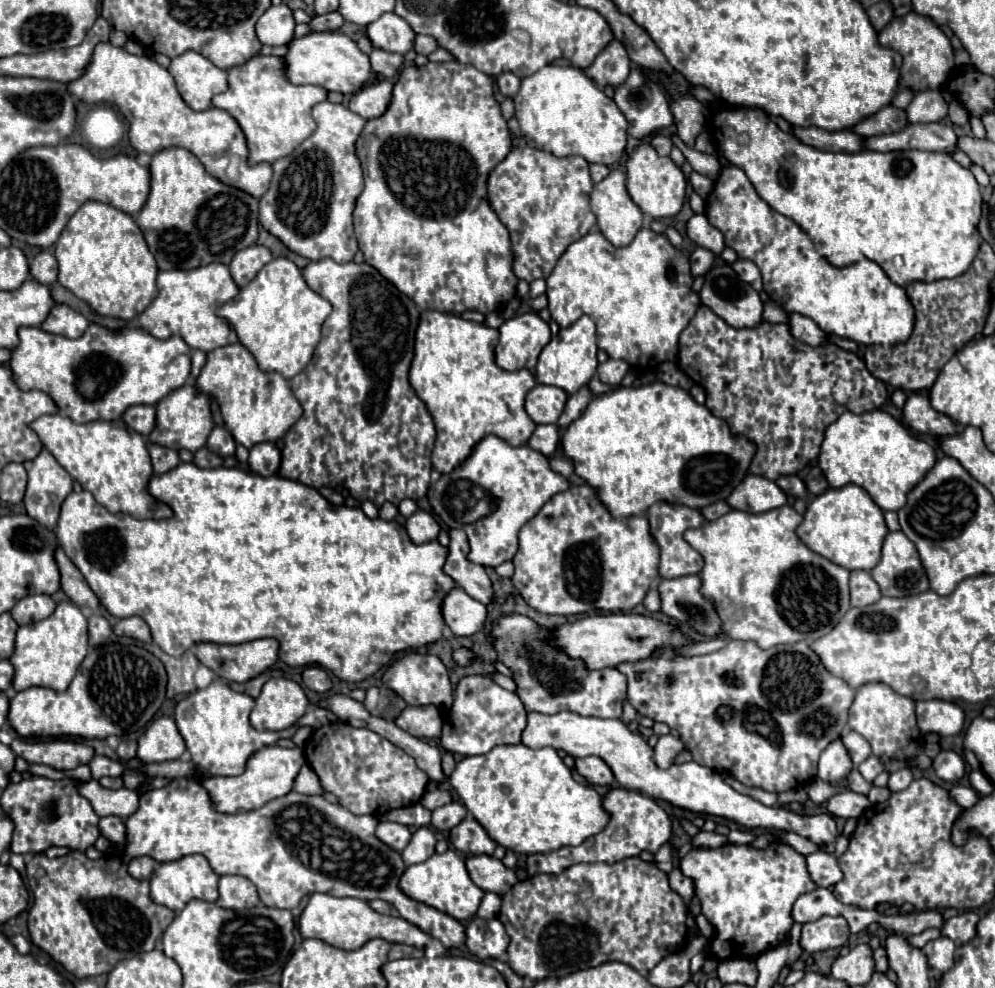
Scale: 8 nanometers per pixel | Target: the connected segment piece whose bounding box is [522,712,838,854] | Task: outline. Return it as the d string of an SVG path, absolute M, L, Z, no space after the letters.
M558 712L558 714L528 714L528 726L522 734L522 744L530 748L544 748L552 746L556 750L564 750L574 758L584 756L598 756L604 762L608 762L616 782L622 788L636 790L640 794L646 794L656 800L666 800L678 808L696 812L696 814L708 814L708 816L722 816L728 818L746 830L754 828L766 828L766 830L780 830L780 832L796 832L810 842L814 842L820 850L832 854L836 844L836 822L830 814L798 814L784 810L780 806L764 806L762 802L736 792L732 786L728 786L720 774L712 768L700 766L698 762L684 762L684 764L672 764L670 768L662 770L654 762L654 750L648 746L648 742L640 736L628 730L628 726L622 720L602 720L602 718L584 718L574 712Z

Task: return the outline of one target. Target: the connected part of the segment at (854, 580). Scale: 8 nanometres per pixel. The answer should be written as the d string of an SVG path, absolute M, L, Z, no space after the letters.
M866 570L850 572L850 606L870 606L880 600L880 588Z

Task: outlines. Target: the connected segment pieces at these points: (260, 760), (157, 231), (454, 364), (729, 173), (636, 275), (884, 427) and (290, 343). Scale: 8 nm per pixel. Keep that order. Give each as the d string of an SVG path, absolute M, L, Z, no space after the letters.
M268 746L258 752L254 752L248 762L246 770L240 776L224 778L224 776L212 776L204 772L204 782L200 786L210 794L210 800L214 804L216 812L226 812L226 814L240 814L248 810L256 810L264 806L268 800L284 796L292 790L294 776L298 774L300 766L304 764L304 752L302 748L280 748L280 746Z
M164 148L152 156L150 162L150 196L144 208L134 216L140 226L150 252L154 254L160 270L180 268L190 270L198 266L206 266L210 262L228 264L232 256L248 246L252 246L258 238L258 200L244 190L232 188L218 178L210 176L202 162L184 148Z
M424 310L420 314L410 384L436 424L438 436L432 450L432 466L440 474L452 472L462 464L474 444L486 434L494 434L510 446L522 446L536 428L524 410L524 396L536 380L526 368L516 372L498 368L494 362L496 342L498 330L486 324L468 322L460 316L436 310Z
M724 166L720 170L714 190L708 196L706 218L724 234L726 246L732 246L738 258L756 262L762 272L764 290L774 302L780 302L786 312L808 316L826 334L836 334L866 346L894 346L910 338L914 308L906 290L890 282L884 270L868 258L844 268L828 264L826 258L814 250L806 232L792 220L772 212L756 194L744 170L736 166Z
M642 228L628 246L616 248L616 250L598 230L588 232L584 238L568 246L568 250L560 256L558 264L548 276L546 284L548 284L546 288L548 310L562 328L570 326L580 316L588 314L596 322L596 328L598 328L598 348L606 350L610 358L622 358L634 368L640 368L646 372L656 370L666 360L676 362L678 336L688 326L690 318L700 306L700 296L690 290L692 276L690 276L688 254L682 250L676 250L668 242L668 238L652 232L650 228Z
M882 410L864 412L860 416L844 412L826 428L818 456L818 466L830 488L858 484L882 510L900 510L906 502L906 494L924 478L934 462L934 448L914 438L900 422Z
M274 258L268 262L240 294L220 306L216 314L232 324L238 340L254 354L264 372L278 372L286 380L294 378L310 362L312 352L320 340L320 328L332 312L328 300L308 288L300 268L288 258Z

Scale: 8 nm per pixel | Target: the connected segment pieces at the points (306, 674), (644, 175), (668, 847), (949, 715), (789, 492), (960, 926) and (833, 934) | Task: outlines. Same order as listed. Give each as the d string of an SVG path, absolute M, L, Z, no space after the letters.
M308 666L308 668L304 668L304 672L302 672L302 684L308 690L318 692L318 694L324 694L324 692L328 692L332 688L332 682L330 682L326 670L320 668L320 666Z
M640 144L626 160L626 188L632 202L642 212L650 214L652 218L668 218L678 214L684 204L686 178L668 156L658 156L650 144Z
M666 842L666 844L654 854L654 862L656 862L656 866L658 866L662 872L670 874L670 870L674 868L672 856L674 856L674 846L672 846L670 842Z
M922 700L922 702L916 702L916 720L918 720L918 726L920 726L922 734L934 732L934 734L940 734L940 736L954 736L964 726L964 712L954 702L946 702L946 700Z
M780 476L776 480L776 484L780 486L780 490L784 490L786 496L792 496L792 498L806 498L808 496L806 486L798 476Z
M962 912L942 926L942 934L946 938L952 938L956 944L966 944L976 936L976 924L978 924L978 914L974 912Z
M822 916L802 926L800 944L806 952L814 954L832 948L842 948L846 946L848 938L850 938L848 924L842 916Z

